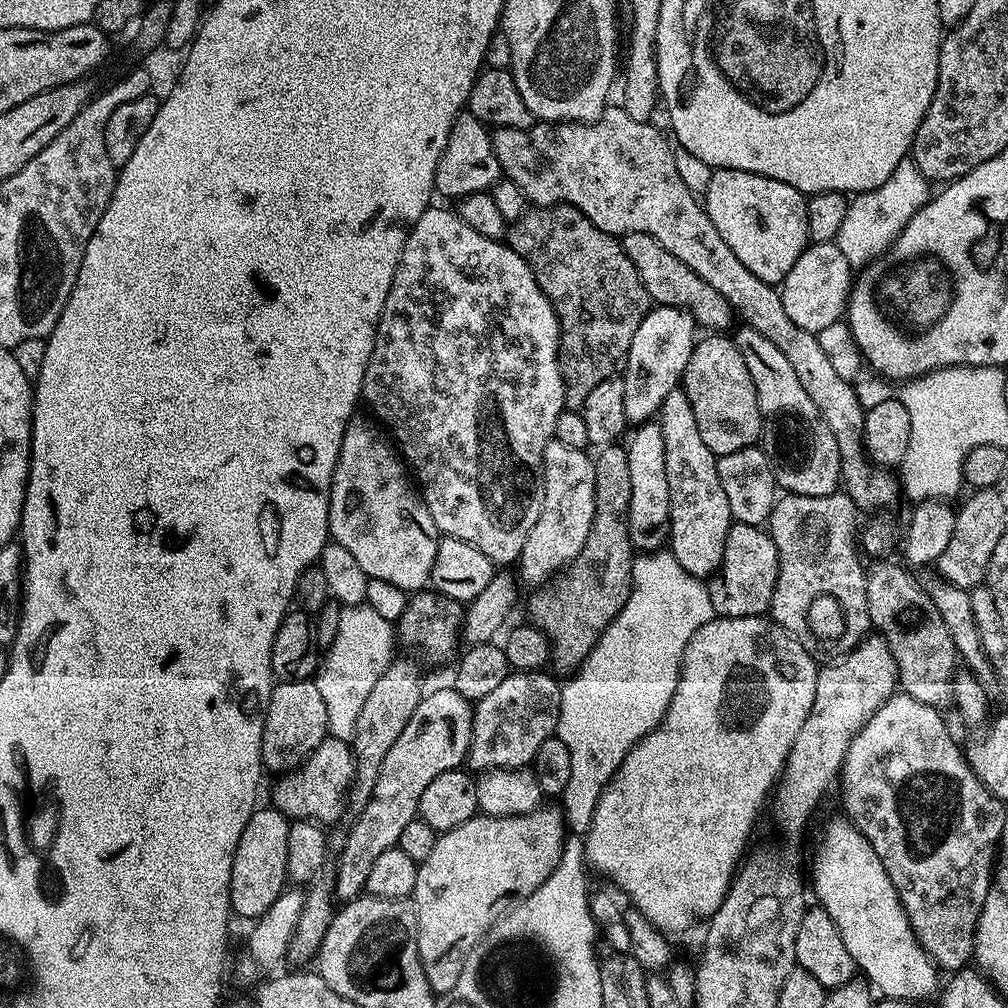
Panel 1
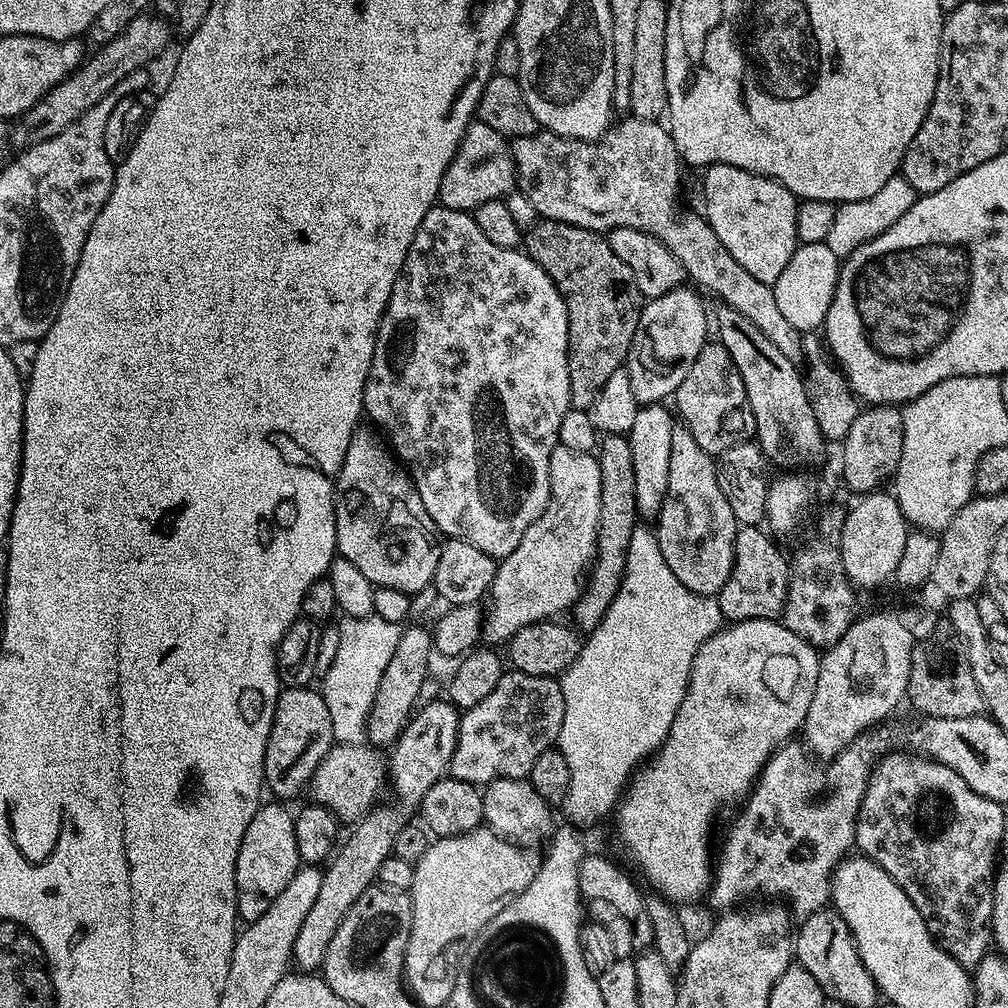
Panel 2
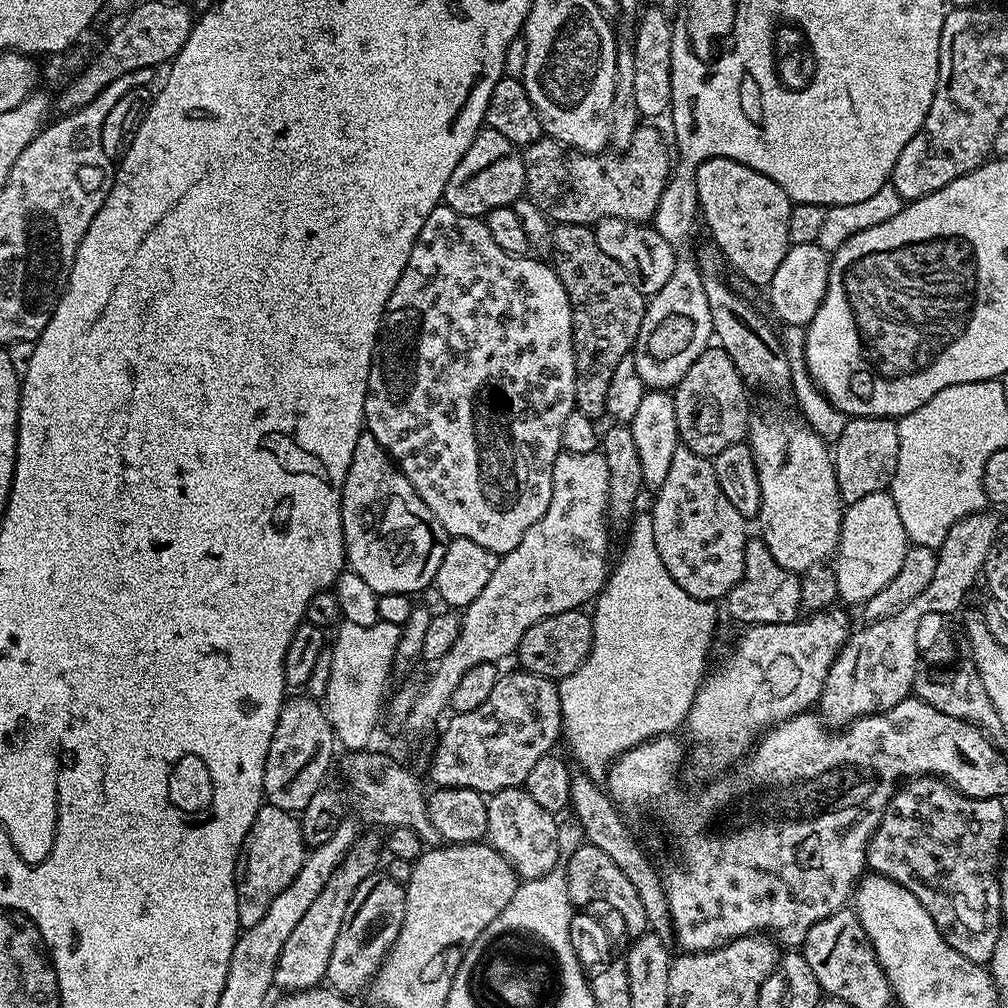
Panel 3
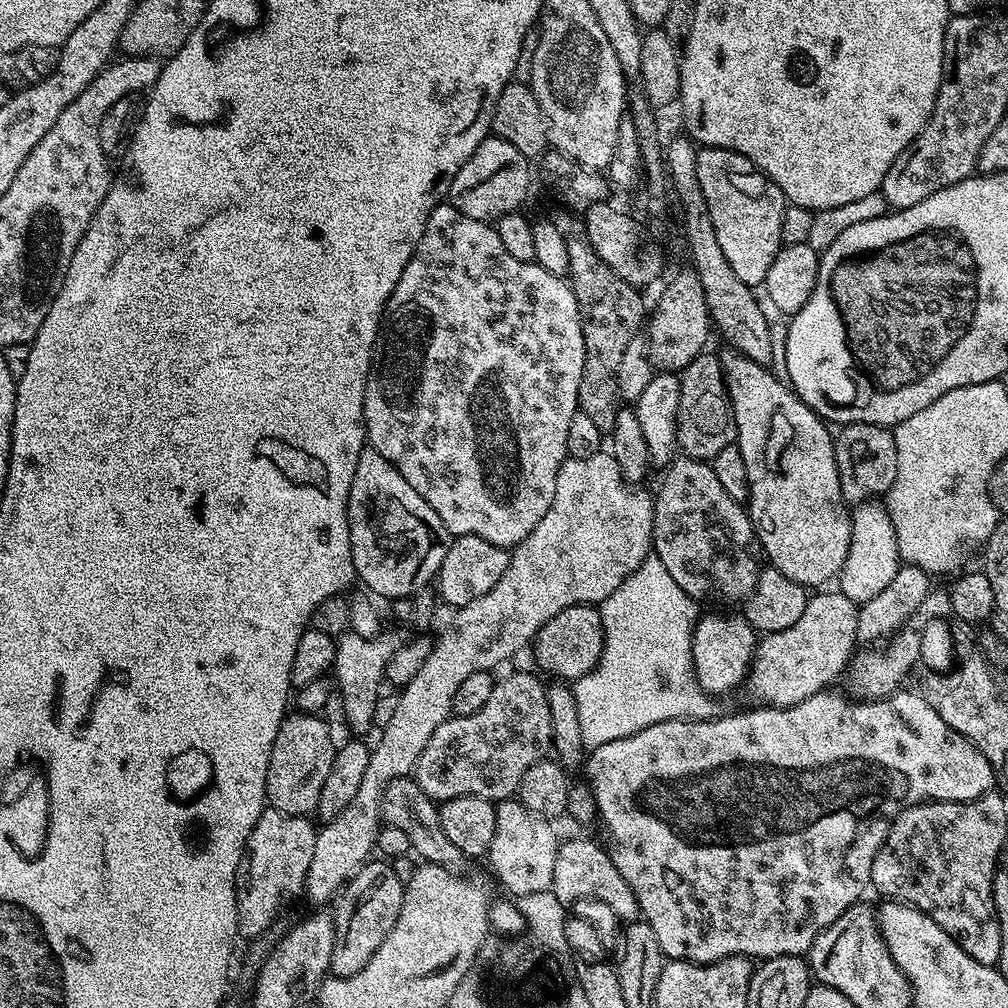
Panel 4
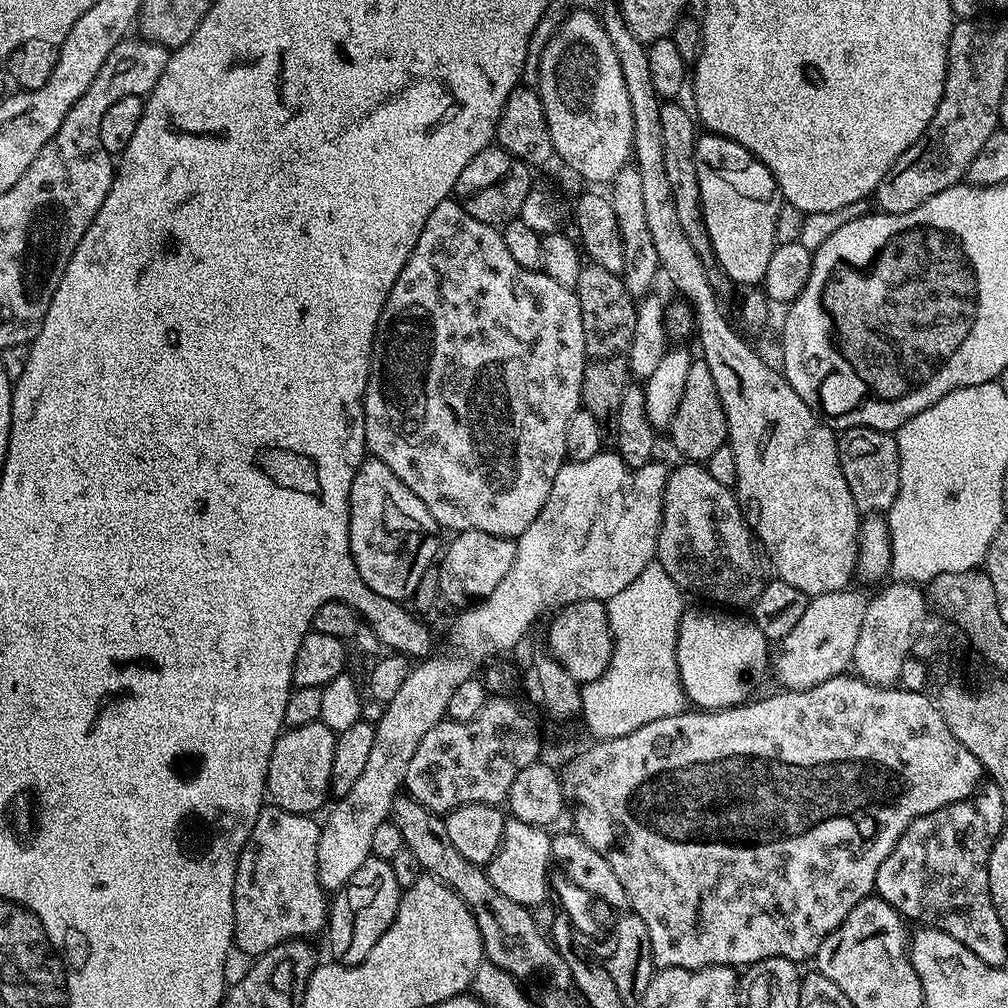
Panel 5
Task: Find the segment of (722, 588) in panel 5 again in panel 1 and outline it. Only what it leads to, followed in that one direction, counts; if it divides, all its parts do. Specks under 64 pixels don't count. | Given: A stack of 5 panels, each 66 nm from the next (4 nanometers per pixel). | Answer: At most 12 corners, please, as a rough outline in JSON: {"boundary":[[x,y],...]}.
{"boundary":[[683,387],[658,413],[667,547],[686,574],[720,569],[734,523],[718,457]]}

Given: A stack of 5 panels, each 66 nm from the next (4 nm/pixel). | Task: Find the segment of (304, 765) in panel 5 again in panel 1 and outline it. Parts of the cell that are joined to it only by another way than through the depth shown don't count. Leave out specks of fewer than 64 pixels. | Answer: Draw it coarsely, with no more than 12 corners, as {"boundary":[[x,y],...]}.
{"boundary":[[315,679],[273,687],[265,773],[293,772],[328,737]]}

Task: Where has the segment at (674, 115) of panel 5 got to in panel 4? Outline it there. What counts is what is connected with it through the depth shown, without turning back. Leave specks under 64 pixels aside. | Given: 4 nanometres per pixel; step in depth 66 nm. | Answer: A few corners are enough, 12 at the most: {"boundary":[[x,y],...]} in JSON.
{"boundary":[[666,144],[670,192],[724,344],[768,366],[777,355],[765,305],[714,234],[697,145]]}

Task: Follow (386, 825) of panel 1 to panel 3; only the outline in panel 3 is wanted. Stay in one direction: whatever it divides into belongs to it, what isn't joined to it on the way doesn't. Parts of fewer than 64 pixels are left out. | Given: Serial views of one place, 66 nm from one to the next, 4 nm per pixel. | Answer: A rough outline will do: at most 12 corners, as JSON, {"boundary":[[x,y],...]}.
{"boundary":[[357,835],[282,946],[274,981],[304,992],[327,977],[381,837]]}

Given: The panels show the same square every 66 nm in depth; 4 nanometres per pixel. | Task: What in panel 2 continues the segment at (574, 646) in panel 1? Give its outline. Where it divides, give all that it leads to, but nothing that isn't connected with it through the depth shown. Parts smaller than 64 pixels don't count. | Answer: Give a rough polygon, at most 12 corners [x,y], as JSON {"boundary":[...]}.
{"boundary":[[628,437],[598,444],[602,510],[596,556],[574,605],[600,625],[638,527]]}

